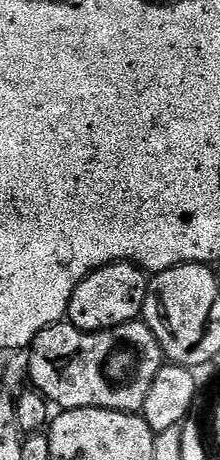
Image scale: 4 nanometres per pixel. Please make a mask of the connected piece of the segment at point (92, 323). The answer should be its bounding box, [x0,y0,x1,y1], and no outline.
[67,261,150,333]

